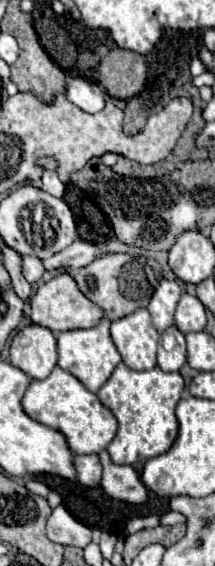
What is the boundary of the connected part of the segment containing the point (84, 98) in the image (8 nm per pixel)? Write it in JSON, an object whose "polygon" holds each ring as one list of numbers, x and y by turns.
{"polygon":[[81,77,69,79,65,95,71,103,81,107,85,113,99,113,105,107,105,91,97,83,85,81]]}

